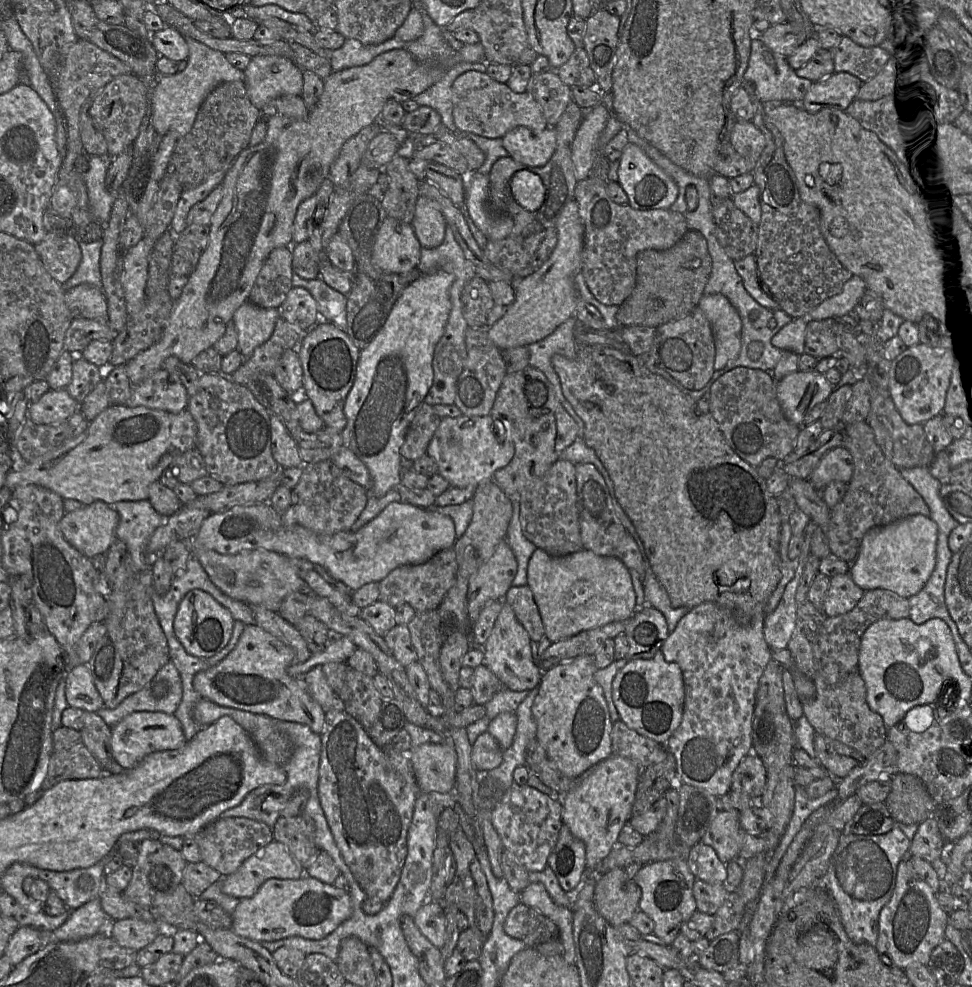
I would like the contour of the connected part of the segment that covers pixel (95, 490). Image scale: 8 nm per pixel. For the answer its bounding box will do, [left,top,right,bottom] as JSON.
[4,405,197,506]

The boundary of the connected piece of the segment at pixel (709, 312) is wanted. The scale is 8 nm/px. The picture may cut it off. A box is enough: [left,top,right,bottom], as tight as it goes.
[697,294,742,369]

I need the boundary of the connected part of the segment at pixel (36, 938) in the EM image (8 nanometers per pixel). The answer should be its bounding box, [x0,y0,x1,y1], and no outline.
[4,926,43,966]

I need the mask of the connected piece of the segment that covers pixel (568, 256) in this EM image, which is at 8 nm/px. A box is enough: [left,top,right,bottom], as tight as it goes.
[488,200,584,350]

